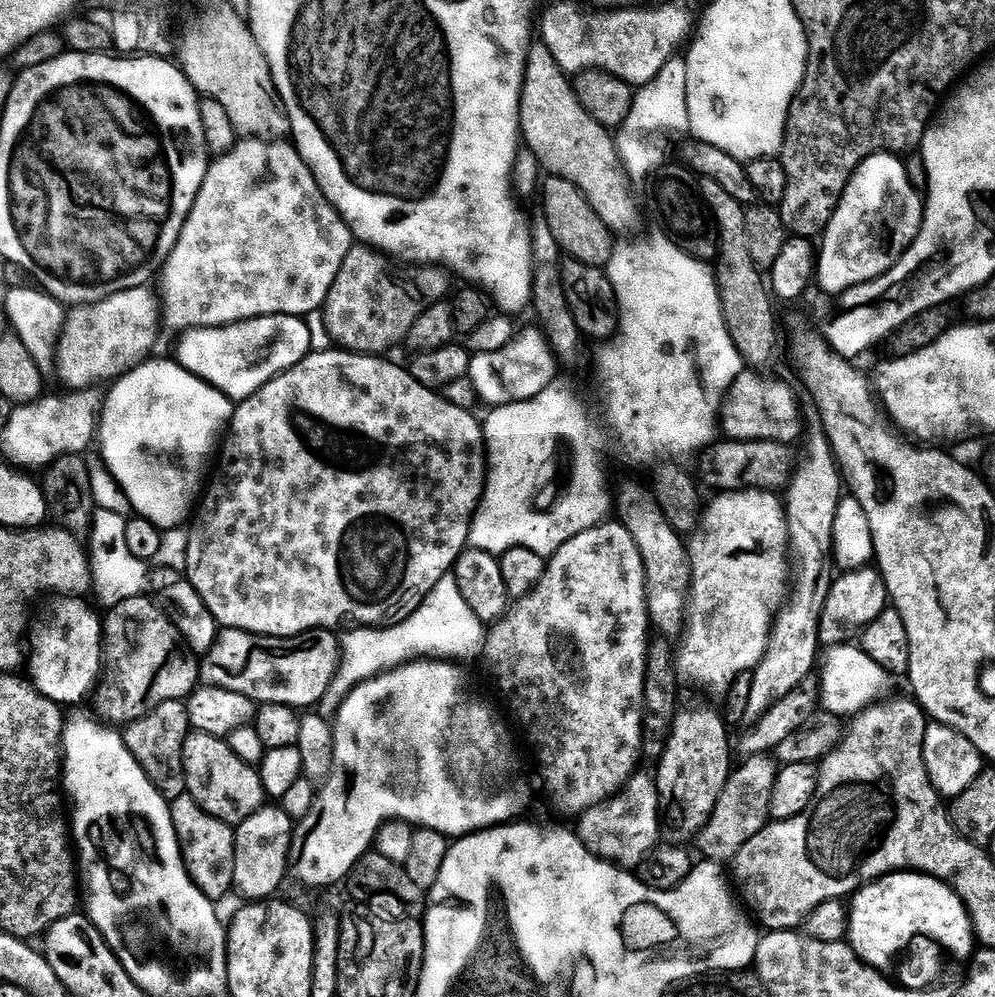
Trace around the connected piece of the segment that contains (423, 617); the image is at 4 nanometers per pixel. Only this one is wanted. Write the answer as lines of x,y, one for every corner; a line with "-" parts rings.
449,574
434,586
434,590
423,600
422,606
418,610
411,613
409,617
404,617
399,623
388,626
391,632
404,628
404,638
416,638
418,642
404,642
406,646
412,644
412,648
406,648
406,656
404,656
404,664
411,663
425,658
472,658
481,655
484,649
486,639
486,628
482,621
478,619
472,608
468,606
468,602
464,600
458,583
454,575

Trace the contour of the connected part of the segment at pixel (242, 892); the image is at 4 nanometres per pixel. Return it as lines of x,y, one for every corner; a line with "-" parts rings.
265,806
258,809
246,822
235,825
236,853
234,854
234,882
232,883
235,895
245,896
243,899
248,902
264,902
275,897
288,872
290,861
288,851
292,844
294,822
291,817
284,813
283,807

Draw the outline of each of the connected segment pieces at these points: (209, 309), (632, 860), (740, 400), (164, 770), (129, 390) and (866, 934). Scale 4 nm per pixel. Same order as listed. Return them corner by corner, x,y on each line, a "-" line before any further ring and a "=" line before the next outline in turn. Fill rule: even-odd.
244,138
237,143
236,148
229,155
221,156
219,158
213,159
208,165
208,173
202,184
202,190
199,195
196,196
196,205
193,206
192,212
188,215
188,220
184,224
184,230
178,242
174,246
174,250
169,256
167,264
164,265
162,269
162,280
164,276
164,296
162,292
162,312
166,317
168,315
168,320
173,324
174,327
180,328
179,330
187,330
190,328
221,328
227,324
237,324
243,320
253,320
259,316
299,316
301,318
307,317
307,312
319,313
324,306
324,299
330,294
330,286
334,286
334,278
338,278
338,270
342,270
342,262
346,258
346,254
354,246
354,237
352,235
351,227
347,222
344,221
344,217
337,212
336,207
332,205
329,200
324,196
324,192
318,186
318,182
314,178
314,174
310,169
308,169
308,163
301,158
300,153
296,151
295,147
291,143
284,144
288,142
273,142
270,140
254,140
251,138
=
644,770
637,771
625,785
623,792
613,797
607,804
585,812
579,817
578,824
580,824
579,835
593,855
617,866
639,865
645,856
652,855
662,836
660,795
656,789
655,779
649,773
647,776
=
745,370
732,385
727,405
727,408
729,407
727,435
741,442
773,440
779,444
795,445
795,440
804,432
804,420
800,417
800,400
796,397
795,390
776,376
759,376
759,374
760,372
756,370
=
183,700
162,702
150,714
123,729
124,745
134,754
154,787
171,802
185,795
188,783
184,773
184,743
190,731
188,704
=
157,358
149,359
147,362
142,363
137,368
133,368
131,372
127,372
125,376
121,376
119,380
111,385
112,388
108,392
108,401
104,404
104,416
98,422
98,448
100,444
100,452
104,455
104,464
108,467
108,472
117,480
118,483
124,487
124,496
132,503
132,508
137,517
142,519
156,518
166,514
168,508
174,508
174,496
178,498
180,494
180,480
174,478
190,478
190,472
194,470
184,470
182,466
210,466
213,463
214,457
218,452
218,445
221,443
222,437
225,435
226,429
229,427
234,411
233,401
229,400
219,388
215,388
213,384
207,384
204,380
199,380
194,374
190,374
183,368
175,359
169,360
156,360
=
893,872
890,876
881,876
879,880
864,885
859,892
851,897
847,939
850,941
853,951
855,951
857,955
860,956
860,959
870,967
875,968
878,964
888,964
888,956
892,956
892,952
896,952
896,948
900,948
900,944
908,944
908,940
912,940
912,936
916,936
916,932
928,932
928,936
940,936
937,942
948,952
953,948
956,948
956,952
970,952
968,951
968,948
973,950
973,952
976,952
978,948
976,933
972,931
972,920
968,917
968,911
965,910
964,904
958,898
958,894
948,883
937,880
934,876
926,876
923,872

